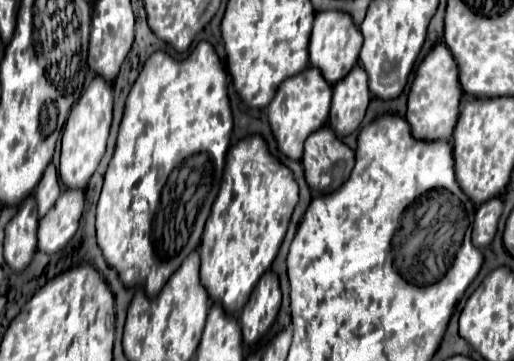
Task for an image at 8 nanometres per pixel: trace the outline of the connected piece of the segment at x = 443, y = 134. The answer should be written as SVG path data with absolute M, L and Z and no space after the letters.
M436 44L420 62L408 92L406 120L418 140L450 140L460 112L462 88L458 82L458 66L444 44Z

